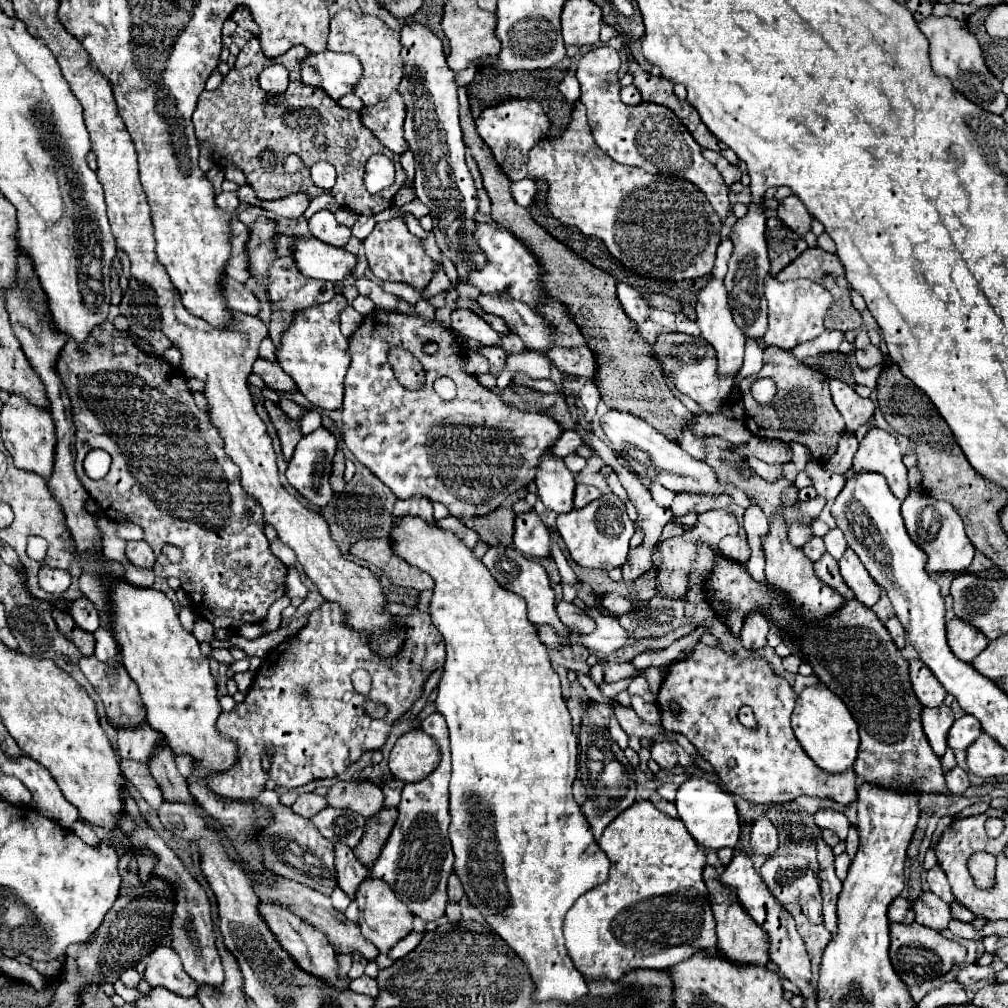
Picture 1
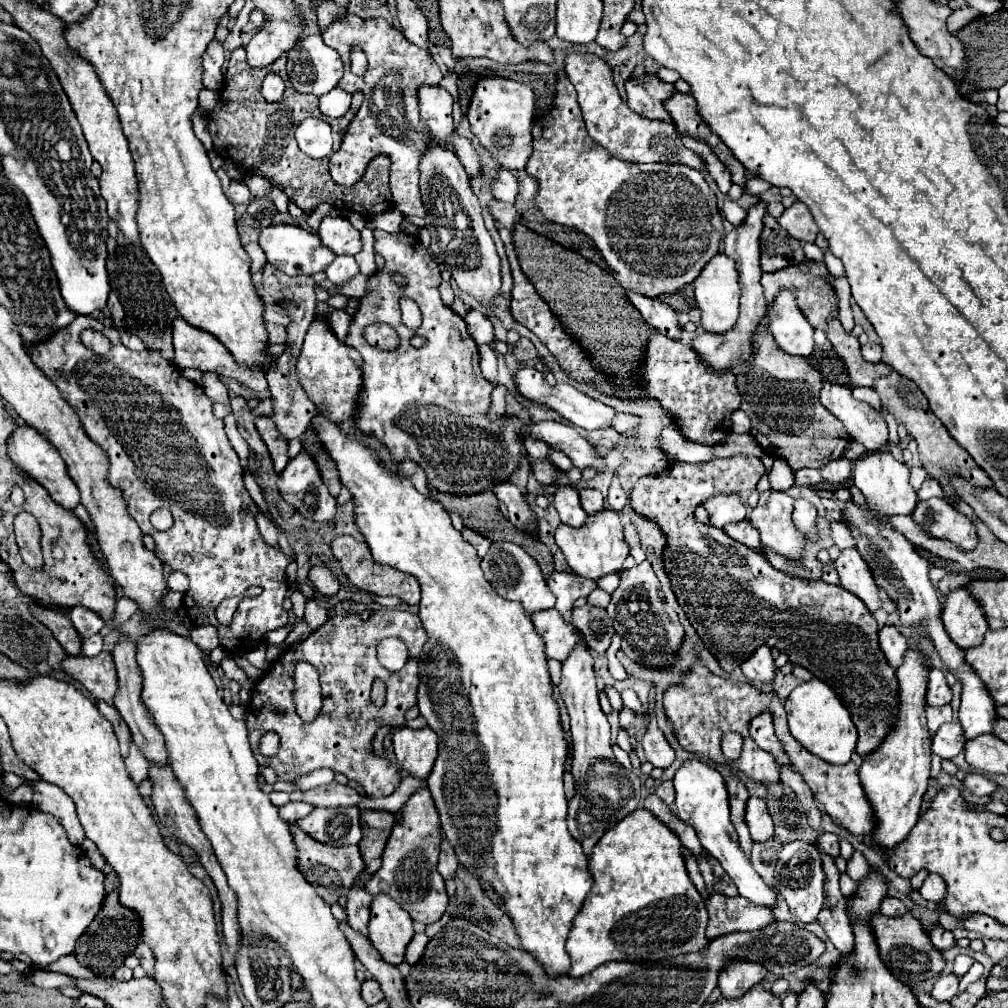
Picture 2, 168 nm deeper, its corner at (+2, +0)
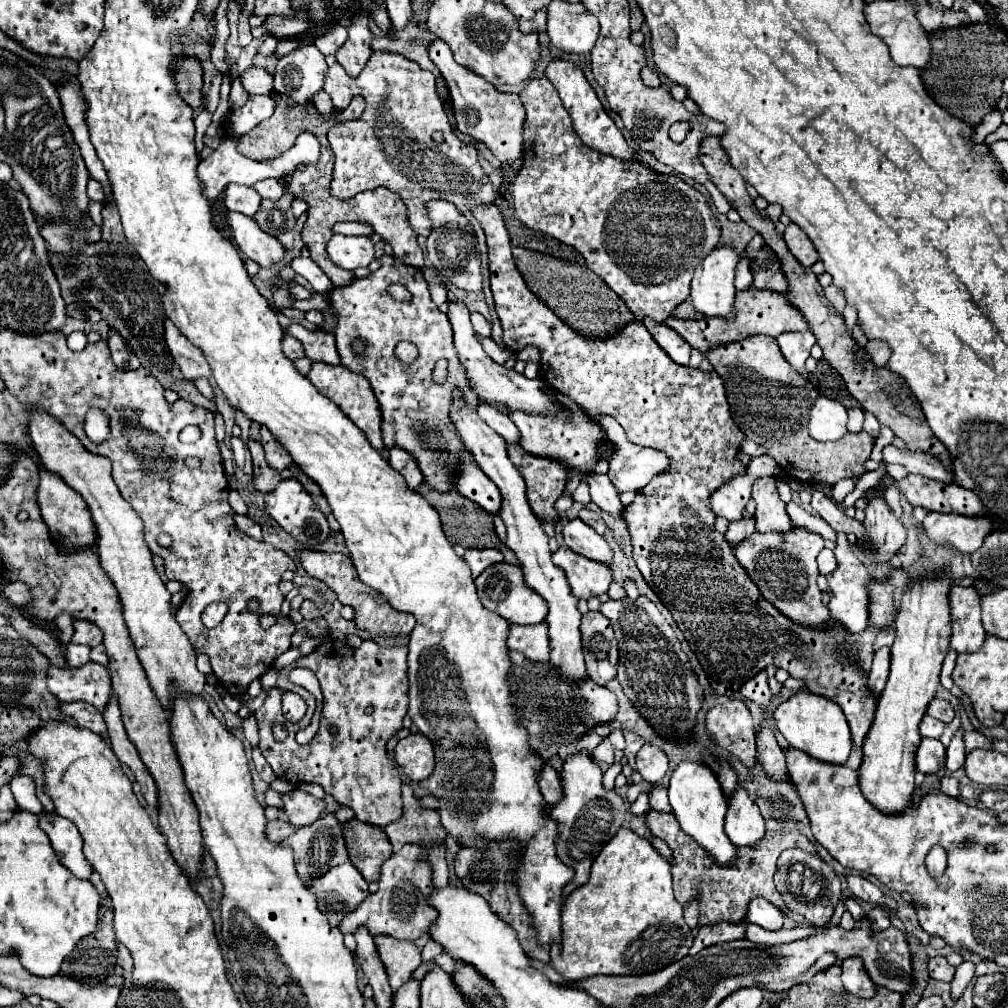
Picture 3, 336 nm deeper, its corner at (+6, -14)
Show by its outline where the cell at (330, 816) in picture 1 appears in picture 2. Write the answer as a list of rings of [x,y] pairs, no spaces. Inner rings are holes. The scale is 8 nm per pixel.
[[[358,807],[314,809],[310,815],[298,819],[296,825],[324,845],[348,845],[362,839],[358,815]]]

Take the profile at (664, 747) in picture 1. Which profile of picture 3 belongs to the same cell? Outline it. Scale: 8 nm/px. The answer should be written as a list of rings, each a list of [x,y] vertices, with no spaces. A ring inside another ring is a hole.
[[[644,743],[636,755],[636,771],[650,783],[658,783],[668,771],[668,757],[652,743]]]

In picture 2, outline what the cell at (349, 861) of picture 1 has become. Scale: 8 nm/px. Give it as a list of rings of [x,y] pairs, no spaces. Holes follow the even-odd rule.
[[[354,883],[354,887],[348,893],[348,925],[362,933],[364,937],[368,937],[368,919],[370,919],[370,903],[372,903],[372,895],[364,889],[358,887],[358,883]]]

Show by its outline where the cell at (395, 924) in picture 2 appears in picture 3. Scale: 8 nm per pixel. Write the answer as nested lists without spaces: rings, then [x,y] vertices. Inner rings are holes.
[[[376,935],[374,943],[386,967],[390,987],[392,989],[402,987],[410,979],[412,971],[422,963],[418,947],[412,941],[398,941],[392,939],[390,935]]]

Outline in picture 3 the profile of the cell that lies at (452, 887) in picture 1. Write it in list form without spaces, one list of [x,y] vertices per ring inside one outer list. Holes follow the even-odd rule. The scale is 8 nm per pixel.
[[[408,783],[402,785],[402,801],[402,819],[384,829],[394,851],[400,851],[404,843],[420,843],[426,849],[434,849],[436,843],[442,843],[446,839],[446,831],[440,827],[438,813],[432,809],[422,809]]]

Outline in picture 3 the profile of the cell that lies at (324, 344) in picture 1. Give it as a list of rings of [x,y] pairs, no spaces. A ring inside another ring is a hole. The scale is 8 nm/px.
[[[312,363],[312,369],[310,369],[310,373],[306,377],[312,381],[312,385],[322,395],[326,395],[328,399],[332,399],[342,409],[342,413],[368,437],[368,441],[370,441],[370,445],[374,449],[384,449],[382,435],[380,435],[380,409],[378,409],[376,397],[372,395],[372,387],[370,387],[368,379],[364,379],[364,375],[356,375],[356,373],[348,371],[342,365]]]

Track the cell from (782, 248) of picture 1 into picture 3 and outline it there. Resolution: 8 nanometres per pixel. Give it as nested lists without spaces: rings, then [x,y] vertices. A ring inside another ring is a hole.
[[[754,235],[754,239],[746,247],[748,259],[750,259],[750,271],[754,275],[754,287],[756,289],[768,289],[768,291],[786,291],[786,275],[780,267],[780,259],[776,253],[766,245],[762,235]]]

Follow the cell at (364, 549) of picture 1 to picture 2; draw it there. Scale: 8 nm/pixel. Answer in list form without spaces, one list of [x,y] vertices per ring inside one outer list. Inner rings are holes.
[[[342,535],[342,537],[336,537],[332,541],[330,549],[332,549],[334,559],[340,561],[342,573],[348,577],[348,581],[354,587],[358,587],[362,591],[368,591],[368,593],[374,593],[374,595],[382,595],[382,597],[398,597],[406,605],[418,605],[418,601],[420,601],[418,581],[414,577],[408,577],[406,573],[400,573],[398,569],[388,569],[386,565],[376,565],[372,561],[368,545],[364,545],[362,541],[356,541],[350,535]]]

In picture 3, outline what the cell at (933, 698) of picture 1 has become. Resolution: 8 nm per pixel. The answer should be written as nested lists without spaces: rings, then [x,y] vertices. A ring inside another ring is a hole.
[[[932,699],[930,707],[928,707],[928,715],[934,717],[934,719],[940,719],[942,723],[950,723],[952,717],[954,717],[954,709],[944,699]]]

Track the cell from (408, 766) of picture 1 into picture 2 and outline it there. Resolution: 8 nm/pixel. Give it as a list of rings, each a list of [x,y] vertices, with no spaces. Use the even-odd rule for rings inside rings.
[[[402,727],[394,731],[394,755],[396,763],[412,777],[426,779],[438,753],[438,737],[432,729]]]

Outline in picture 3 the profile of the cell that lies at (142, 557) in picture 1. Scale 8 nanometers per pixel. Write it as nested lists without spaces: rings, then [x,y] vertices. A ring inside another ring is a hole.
[[[28,409],[28,435],[32,439],[36,453],[40,455],[42,465],[48,471],[60,475],[72,489],[76,489],[84,497],[92,513],[92,521],[96,527],[96,537],[98,537],[96,553],[98,553],[100,565],[120,595],[124,621],[134,641],[138,659],[162,707],[168,707],[170,681],[174,681],[182,691],[202,693],[206,685],[206,675],[196,669],[196,651],[192,643],[188,641],[188,637],[184,635],[182,627],[174,619],[170,593],[152,563],[152,553],[148,545],[144,543],[142,521],[134,513],[134,509],[128,505],[128,501],[122,499],[110,475],[112,473],[110,461],[106,457],[94,455],[88,449],[84,449],[80,439],[68,433],[68,429],[58,419],[52,419],[52,415],[48,415],[46,411],[42,413],[42,411]]]

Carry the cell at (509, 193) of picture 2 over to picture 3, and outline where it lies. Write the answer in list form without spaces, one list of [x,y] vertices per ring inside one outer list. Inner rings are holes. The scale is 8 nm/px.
[[[372,51],[364,71],[356,79],[348,77],[348,73],[344,71],[344,67],[340,67],[334,55],[328,55],[326,63],[328,63],[328,75],[326,75],[324,91],[330,95],[330,99],[338,109],[346,109],[348,101],[352,101],[352,97],[356,95],[362,95],[366,99],[366,109],[360,119],[334,125],[328,131],[328,141],[336,157],[334,177],[330,183],[332,197],[352,199],[360,191],[386,187],[402,197],[408,209],[410,227],[424,237],[430,233],[430,219],[424,207],[428,199],[452,201],[460,209],[460,213],[468,213],[472,207],[478,207],[478,205],[494,203],[496,189],[490,183],[488,175],[480,175],[482,171],[478,171],[482,169],[478,165],[478,151],[474,149],[474,145],[466,145],[456,137],[454,129],[448,123],[444,105],[438,97],[436,79],[430,71],[422,69],[416,61],[410,61],[404,55],[392,53],[392,51]]]

